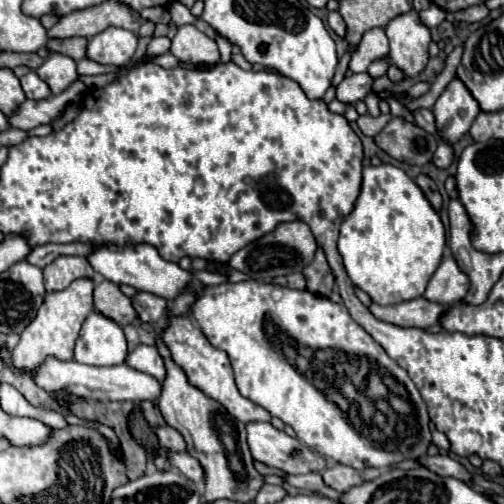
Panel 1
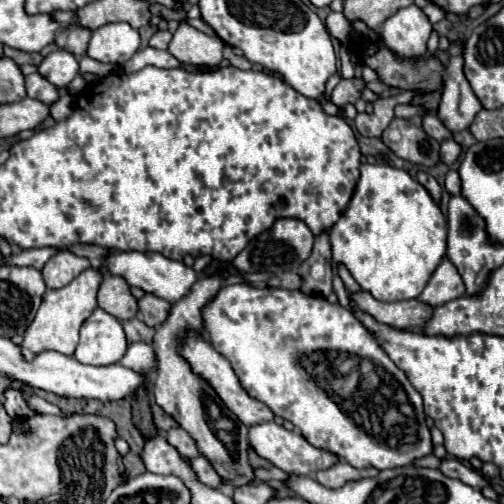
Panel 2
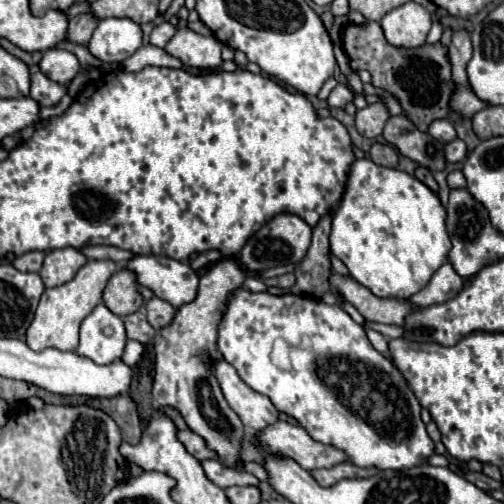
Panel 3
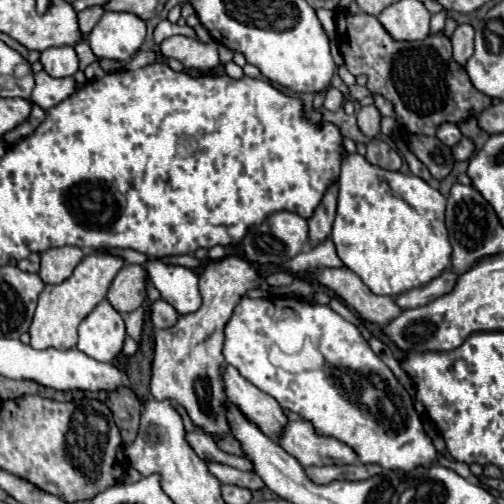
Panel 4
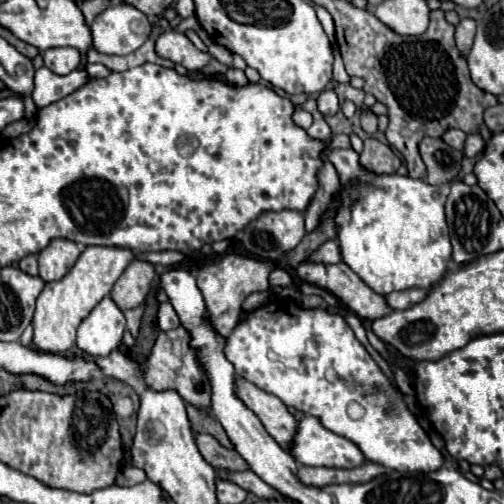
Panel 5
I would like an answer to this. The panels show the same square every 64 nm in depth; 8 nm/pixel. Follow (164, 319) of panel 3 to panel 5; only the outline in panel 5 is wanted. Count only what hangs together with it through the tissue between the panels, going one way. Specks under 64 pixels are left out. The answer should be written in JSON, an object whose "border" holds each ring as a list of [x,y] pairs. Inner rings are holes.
{"border":[[[162,302],[162,304],[158,306],[156,320],[158,320],[158,328],[160,328],[160,330],[172,330],[172,328],[176,328],[176,326],[180,324],[178,314],[176,314],[176,310],[172,308],[170,302]]]}

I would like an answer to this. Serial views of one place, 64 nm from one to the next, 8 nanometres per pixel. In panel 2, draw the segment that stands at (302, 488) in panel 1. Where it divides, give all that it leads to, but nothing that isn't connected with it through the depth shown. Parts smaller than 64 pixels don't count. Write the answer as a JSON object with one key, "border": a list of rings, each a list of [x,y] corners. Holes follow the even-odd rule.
{"border":[[[270,468],[270,470],[254,470],[254,472],[256,472],[256,478],[260,478],[260,480],[270,480],[272,484],[276,482],[278,486],[290,478],[288,474],[284,474],[284,472],[278,470],[278,468]]]}

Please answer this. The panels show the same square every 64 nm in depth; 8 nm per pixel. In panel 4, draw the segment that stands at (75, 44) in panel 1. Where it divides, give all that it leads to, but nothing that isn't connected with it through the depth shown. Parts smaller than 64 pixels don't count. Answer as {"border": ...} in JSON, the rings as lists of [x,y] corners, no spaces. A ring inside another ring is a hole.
{"border":[[[94,6],[94,8],[86,8],[82,12],[78,12],[78,26],[80,26],[80,34],[86,38],[92,28],[96,26],[96,22],[100,20],[100,16],[104,14],[104,8],[100,6]]]}

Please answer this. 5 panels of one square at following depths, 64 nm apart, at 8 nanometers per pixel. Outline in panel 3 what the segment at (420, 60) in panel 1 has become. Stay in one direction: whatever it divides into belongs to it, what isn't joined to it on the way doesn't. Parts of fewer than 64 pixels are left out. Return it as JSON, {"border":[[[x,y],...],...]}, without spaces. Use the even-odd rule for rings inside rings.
{"border":[[[406,2],[390,10],[380,20],[380,26],[386,40],[390,44],[396,44],[396,48],[420,48],[420,44],[426,44],[432,16],[420,4]]]}

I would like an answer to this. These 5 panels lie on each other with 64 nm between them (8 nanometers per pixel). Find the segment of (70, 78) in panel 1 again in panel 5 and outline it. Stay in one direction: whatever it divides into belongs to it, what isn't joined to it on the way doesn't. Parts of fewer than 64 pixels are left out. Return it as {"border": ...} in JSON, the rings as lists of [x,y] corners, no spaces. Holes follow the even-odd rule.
{"border":[[[48,48],[42,58],[44,66],[60,76],[74,72],[82,64],[82,54],[76,48]]]}

